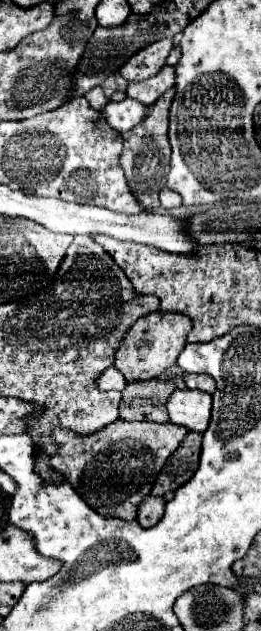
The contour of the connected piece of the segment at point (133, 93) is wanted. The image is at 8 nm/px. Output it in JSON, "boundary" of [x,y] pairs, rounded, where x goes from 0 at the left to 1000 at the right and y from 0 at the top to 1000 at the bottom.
{"boundary":[[[628,105],[598,120],[567,124],[567,127],[498,130],[490,143],[483,143],[483,152],[575,168],[659,136],[667,136],[667,108],[659,105]]]}

